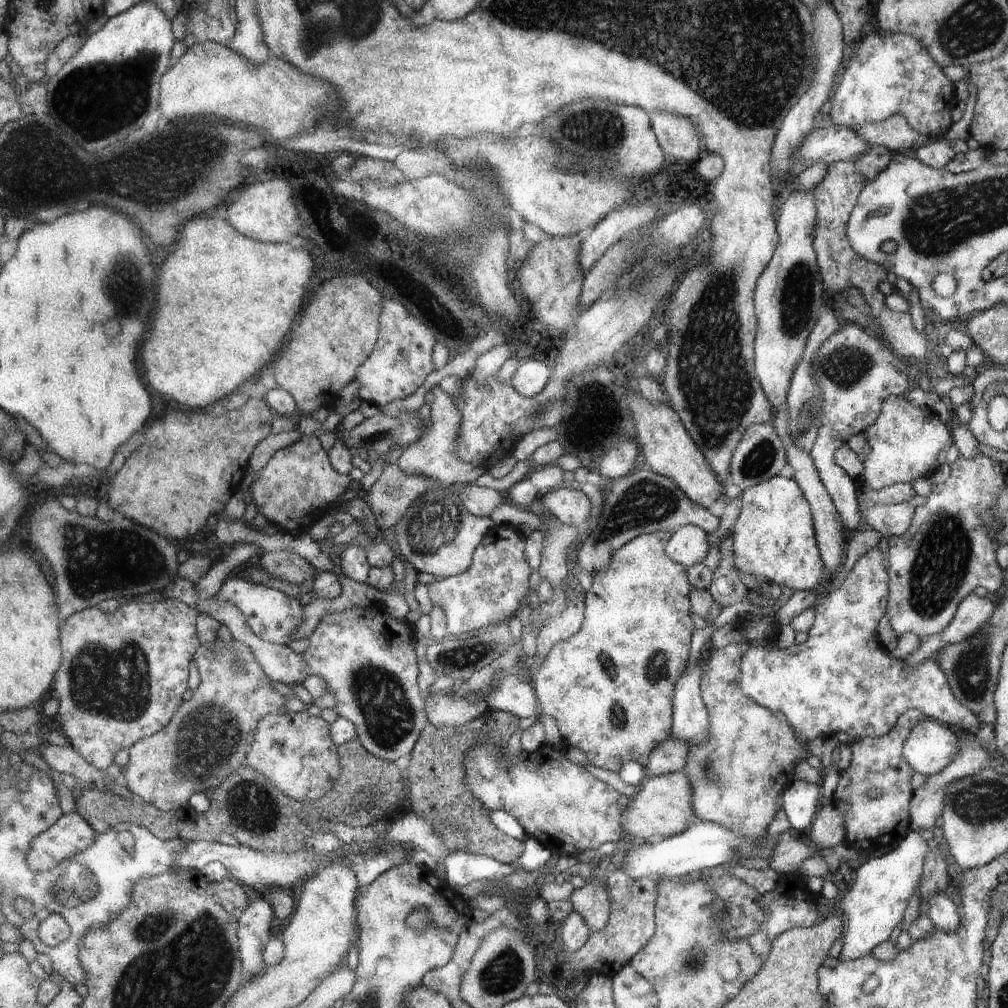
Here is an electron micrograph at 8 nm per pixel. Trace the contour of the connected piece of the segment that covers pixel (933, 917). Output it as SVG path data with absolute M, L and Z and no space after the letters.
M935 892L927 898L927 918L935 930L955 932L960 921L958 906L943 892Z

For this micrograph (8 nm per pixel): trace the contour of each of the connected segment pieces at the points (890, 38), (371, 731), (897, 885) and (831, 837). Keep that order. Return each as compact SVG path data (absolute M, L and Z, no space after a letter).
M871 26L849 51L853 54L849 54L849 62L841 66L829 100L833 124L854 127L899 115L917 134L943 137L952 124L951 109L959 100L953 83L915 38L907 34L889 34Z
M386 606L355 608L355 610L327 614L308 641L303 658L311 668L311 675L322 676L327 682L327 689L335 692L337 696L335 710L339 717L345 717L355 724L361 744L373 756L387 762L393 763L402 756L412 756L429 720L426 711L426 694L419 691L417 684L419 664L417 664L415 640L409 622L393 618Z
M909 831L889 852L869 857L855 865L853 885L839 900L832 900L830 908L841 917L842 936L839 960L853 960L869 955L871 950L881 942L887 941L891 930L902 918L903 909L913 890L918 888L921 878L923 860L929 854L933 842L921 840L916 832Z
M831 801L827 804L821 805L819 812L816 816L812 816L811 829L809 830L809 840L815 844L816 848L825 849L835 847L837 844L843 843L843 816L841 812L833 806Z

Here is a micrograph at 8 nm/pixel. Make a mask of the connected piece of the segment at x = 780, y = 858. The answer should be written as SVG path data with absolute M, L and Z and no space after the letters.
M788 830L777 836L777 844L770 854L770 867L778 874L790 874L801 861L813 857L813 849L802 844Z

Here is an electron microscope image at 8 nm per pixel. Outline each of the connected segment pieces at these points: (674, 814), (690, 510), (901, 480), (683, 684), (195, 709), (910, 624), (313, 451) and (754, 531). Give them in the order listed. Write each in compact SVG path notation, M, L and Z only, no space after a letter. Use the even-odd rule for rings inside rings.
M681 771L655 778L645 776L638 784L637 796L632 799L627 812L623 814L621 824L623 830L633 836L635 841L649 841L683 834L695 824L693 820L697 820L693 808L693 788L689 776L685 771Z
M643 464L625 478L613 480L611 489L603 495L600 509L596 528L587 534L577 553L576 565L592 575L608 569L614 553L643 534L663 532L663 530L676 531L685 525L695 525L709 534L720 524L719 517L711 515L706 508L695 504L674 480L661 476Z
M889 396L879 409L879 416L875 418L871 426L867 426L862 432L865 442L869 444L870 452L862 460L863 472L859 479L862 479L871 490L883 490L886 486L894 484L911 484L920 477L929 477L938 467L935 464L937 454L952 445L949 430L939 420L936 413L925 405L914 406L903 396Z
M701 657L695 666L689 666L683 672L681 680L677 680L677 686L675 686L672 737L677 738L677 740L685 740L689 746L703 744L709 738L709 732L707 732L708 716L699 690L700 661L703 661Z
M217 636L217 642L213 642L213 644L209 644L209 646L203 644L199 647L199 650L195 653L194 661L199 670L201 683L195 690L193 690L191 699L184 701L183 704L181 704L178 714L175 714L175 718L171 720L167 725L167 728L164 728L161 732L158 732L153 736L140 740L138 743L135 743L135 746L132 746L129 749L130 761L125 768L126 787L133 793L133 795L143 801L155 805L159 810L166 813L177 812L182 808L187 808L194 794L212 794L215 790L219 790L225 782L233 780L235 772L239 772L239 768L248 765L249 752L251 752L251 748L253 748L253 744L255 744L255 732L257 732L259 722L261 722L267 715L279 713L285 714L288 712L287 708L285 708L285 704L287 704L287 696L282 696L275 690L275 688L273 688L273 686L271 686L271 681L273 680L267 676L267 673L258 662L257 656L253 654L253 650L251 650L249 646L245 646L243 642L233 640L231 643L225 643L221 637ZM241 662L245 664L245 670L239 674L237 664L241 664Z
M961 455L950 464L949 477L940 484L931 485L931 492L921 506L913 510L911 524L905 534L899 538L891 536L887 542L886 573L888 576L888 597L885 601L885 616L891 630L897 634L915 634L917 638L927 638L941 634L945 626L951 622L957 604L971 594L977 587L987 592L997 592L1004 585L1001 568L995 561L995 550L999 542L991 536L1003 528L1003 522L989 520L989 526L981 520L987 508L995 504L997 494L1007 486L1004 472L999 463L986 455L973 456L971 460Z
M301 434L298 441L277 451L251 484L251 496L271 524L281 532L301 536L323 518L336 504L337 498L351 489L349 475L337 472L319 436Z
M776 476L739 496L739 515L731 527L734 568L793 591L813 590L823 576L823 563L814 539L811 509L793 479Z

